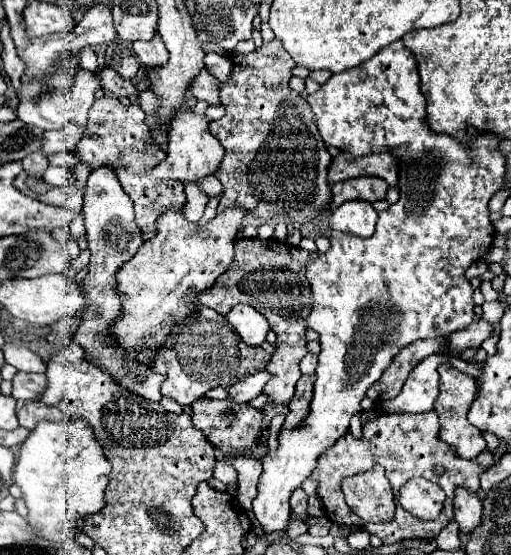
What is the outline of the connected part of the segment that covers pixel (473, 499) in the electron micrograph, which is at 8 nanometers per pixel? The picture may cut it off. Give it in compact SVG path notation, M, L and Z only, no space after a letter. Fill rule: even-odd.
M459 489L455 493L455 521L459 523L459 531L467 531L467 535L471 537L473 529L481 523L481 515L483 515L483 503L477 495L469 493L467 489Z

